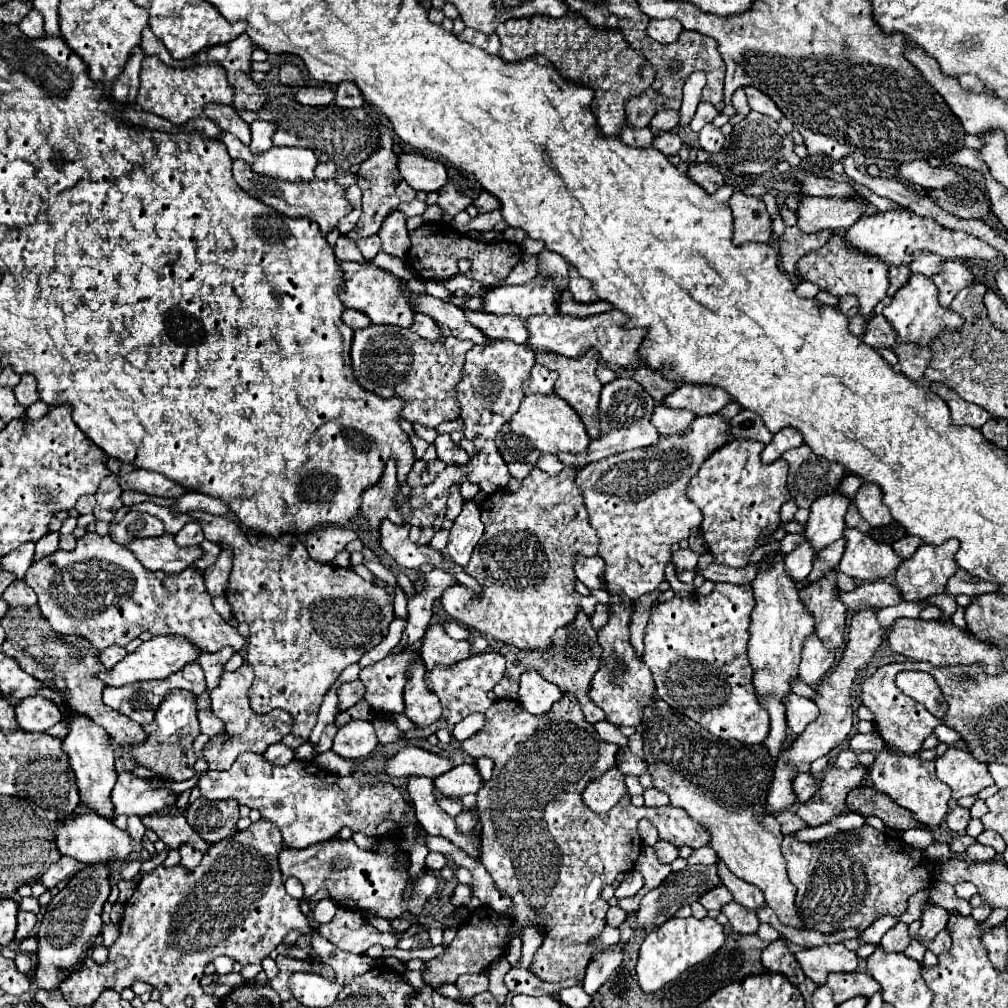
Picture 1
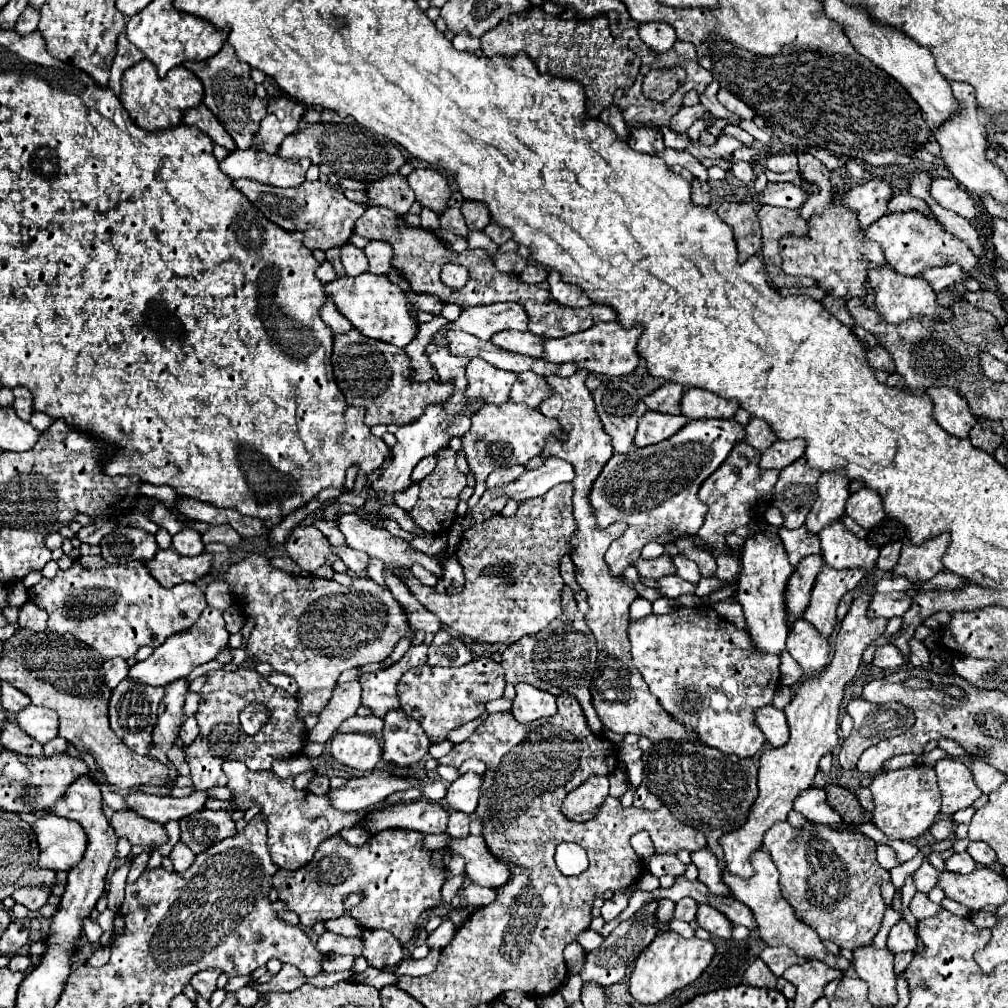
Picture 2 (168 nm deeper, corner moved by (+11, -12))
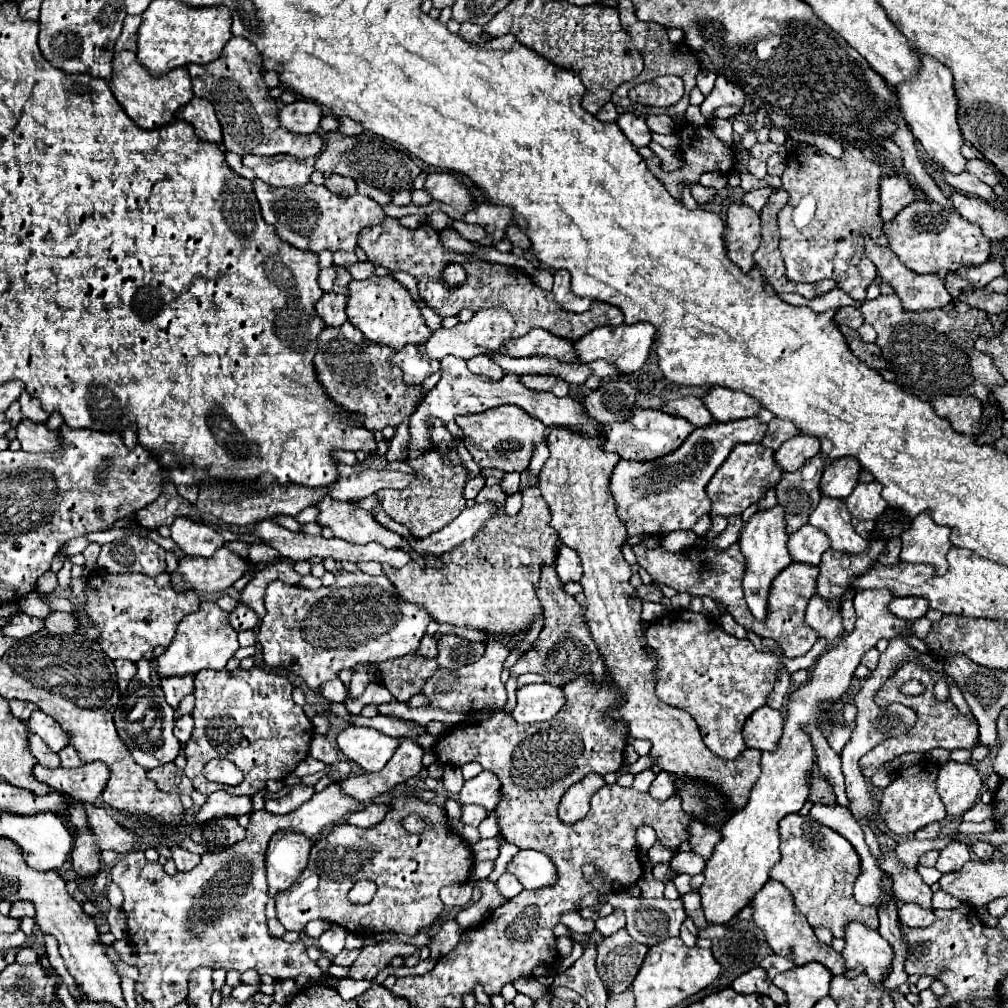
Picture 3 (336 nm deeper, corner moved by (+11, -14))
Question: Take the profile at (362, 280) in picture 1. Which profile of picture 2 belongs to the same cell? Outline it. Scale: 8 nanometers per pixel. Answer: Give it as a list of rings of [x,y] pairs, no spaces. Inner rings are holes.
[[[369,272],[359,274],[355,278],[343,276],[325,284],[325,294],[333,298],[335,306],[353,324],[353,328],[357,328],[367,338],[383,340],[393,346],[405,348],[419,332],[419,322],[411,316],[411,310],[407,306],[407,296],[387,276],[377,276]]]

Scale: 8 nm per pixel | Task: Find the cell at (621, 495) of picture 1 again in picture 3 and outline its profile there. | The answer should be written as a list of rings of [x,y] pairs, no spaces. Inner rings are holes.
[[[743,418],[725,424],[709,424],[695,428],[681,448],[655,460],[619,460],[611,474],[611,494],[617,516],[627,526],[627,540],[635,536],[663,538],[677,530],[691,530],[703,514],[709,514],[711,500],[705,494],[707,482],[741,442],[761,442],[765,424],[757,418]]]

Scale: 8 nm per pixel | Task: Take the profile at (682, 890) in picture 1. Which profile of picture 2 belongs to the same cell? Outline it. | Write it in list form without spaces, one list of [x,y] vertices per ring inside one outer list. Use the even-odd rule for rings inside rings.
[[[649,902],[643,908],[639,908],[639,912],[621,922],[603,942],[597,950],[591,950],[585,958],[585,966],[581,968],[581,978],[583,982],[589,980],[597,980],[601,986],[611,986],[621,982],[629,972],[633,962],[639,958],[639,954],[651,944],[651,940],[657,936],[655,934],[655,910],[657,910],[657,902]]]

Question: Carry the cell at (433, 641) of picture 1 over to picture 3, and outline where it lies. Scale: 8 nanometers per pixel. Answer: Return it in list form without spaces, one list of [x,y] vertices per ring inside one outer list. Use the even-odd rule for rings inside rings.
[[[447,634],[447,636],[439,636],[437,650],[439,650],[439,654],[437,654],[439,666],[461,668],[461,666],[477,662],[485,652],[485,644],[483,642],[469,642],[465,638]]]

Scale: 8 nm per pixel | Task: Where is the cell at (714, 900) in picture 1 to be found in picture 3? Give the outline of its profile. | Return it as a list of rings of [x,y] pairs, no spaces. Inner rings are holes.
[[[615,892],[609,894],[607,902],[611,906],[623,908],[627,916],[627,932],[645,946],[653,946],[669,936],[679,936],[679,928],[687,918],[681,898],[647,900],[633,898],[625,892]]]

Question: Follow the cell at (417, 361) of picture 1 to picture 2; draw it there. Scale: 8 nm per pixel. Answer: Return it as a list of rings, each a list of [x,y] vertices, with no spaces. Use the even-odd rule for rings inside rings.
[[[351,328],[345,334],[333,336],[333,354],[331,354],[335,382],[341,388],[349,406],[363,406],[367,410],[365,424],[397,424],[403,426],[409,420],[415,420],[423,414],[429,404],[441,404],[453,394],[451,384],[441,382],[413,382],[409,356],[403,348],[373,340],[363,336],[359,330]]]

